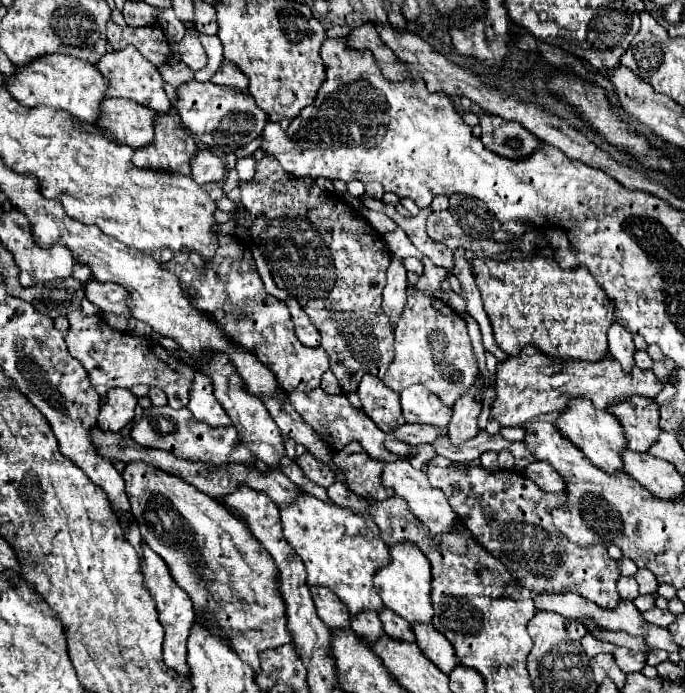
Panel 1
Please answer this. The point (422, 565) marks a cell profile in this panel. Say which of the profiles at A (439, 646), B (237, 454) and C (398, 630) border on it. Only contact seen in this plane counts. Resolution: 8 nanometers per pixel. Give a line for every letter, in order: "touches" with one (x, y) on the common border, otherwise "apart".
A: touches (420, 621)
B: apart
C: touches (397, 613)

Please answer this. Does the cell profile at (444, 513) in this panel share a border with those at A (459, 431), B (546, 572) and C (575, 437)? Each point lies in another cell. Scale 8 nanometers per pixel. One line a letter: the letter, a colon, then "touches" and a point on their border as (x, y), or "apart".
A: apart
B: touches (444, 495)
C: apart

